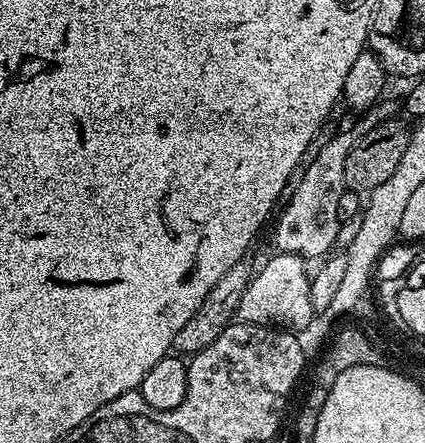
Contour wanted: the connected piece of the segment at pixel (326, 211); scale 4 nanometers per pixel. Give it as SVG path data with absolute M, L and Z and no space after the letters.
M388 99L379 100L366 112L363 112L350 131L342 131L328 140L303 168L300 185L294 187L293 196L283 206L283 213L278 221L274 235L275 247L281 254L299 255L305 259L323 258L336 245L339 232L339 201L341 194L347 190L344 179L344 163L348 153L353 149L357 139L368 134L379 124L391 120L400 107Z

